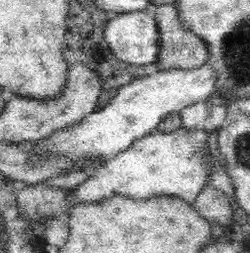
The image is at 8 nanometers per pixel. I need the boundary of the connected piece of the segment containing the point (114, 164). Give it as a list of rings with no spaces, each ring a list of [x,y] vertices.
[[[201,126],[179,127],[174,131],[158,130],[135,142],[123,152],[111,157],[107,164],[91,172],[85,184],[79,185],[71,205],[79,201],[90,201],[111,196],[113,193],[127,193],[133,197],[150,197],[159,193],[177,195],[193,202],[203,188],[213,182],[213,172],[218,162],[211,150],[212,131]]]

